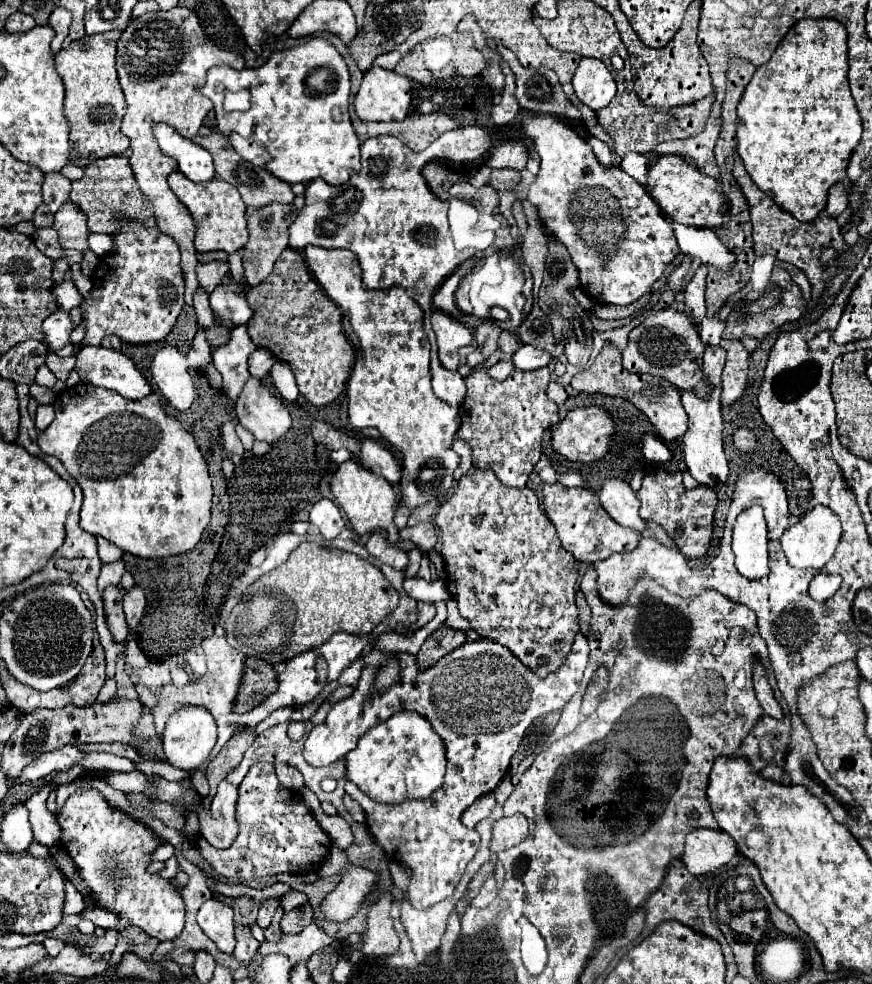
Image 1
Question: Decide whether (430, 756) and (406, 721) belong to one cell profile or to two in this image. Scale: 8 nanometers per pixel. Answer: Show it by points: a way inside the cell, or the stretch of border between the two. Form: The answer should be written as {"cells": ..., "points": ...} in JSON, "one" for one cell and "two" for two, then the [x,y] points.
{"cells":"one","points":[[426,753]]}

